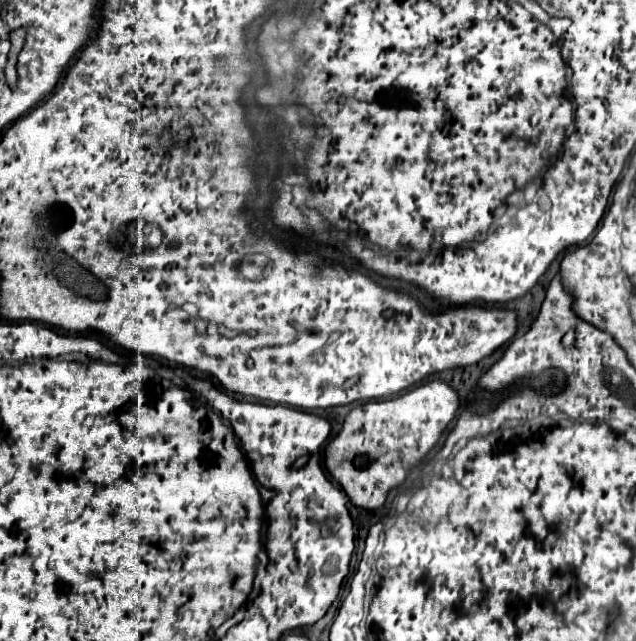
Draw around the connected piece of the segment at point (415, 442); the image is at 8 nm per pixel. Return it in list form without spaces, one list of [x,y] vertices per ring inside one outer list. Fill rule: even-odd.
[[[429,381],[395,399],[367,401],[365,405],[355,407],[345,417],[341,433],[333,441],[329,441],[329,445],[325,447],[325,467],[331,473],[331,477],[343,487],[343,491],[351,497],[353,505],[369,509],[369,511],[379,509],[379,507],[383,507],[383,503],[387,499],[387,491],[401,485],[407,477],[409,467],[419,463],[427,455],[427,451],[435,447],[441,433],[445,431],[445,427],[455,417],[455,413],[461,405],[458,395],[455,395],[455,391],[449,385],[445,385],[443,381]],[[359,455],[367,457],[367,467],[355,467],[353,461]]]

